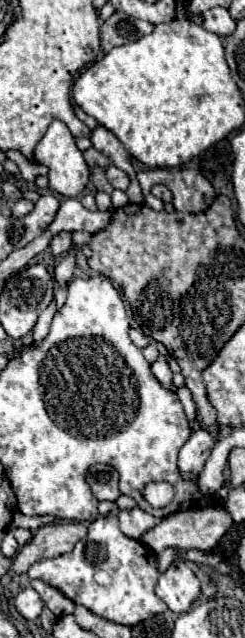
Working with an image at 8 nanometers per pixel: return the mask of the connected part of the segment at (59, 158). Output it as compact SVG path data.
M54 121L46 135L42 137L42 141L36 145L34 157L40 165L48 167L48 185L52 191L64 195L64 197L76 197L84 191L86 183L90 181L90 169L80 153L80 149L74 143L74 137L70 135L70 131L66 131L66 125L62 121Z

